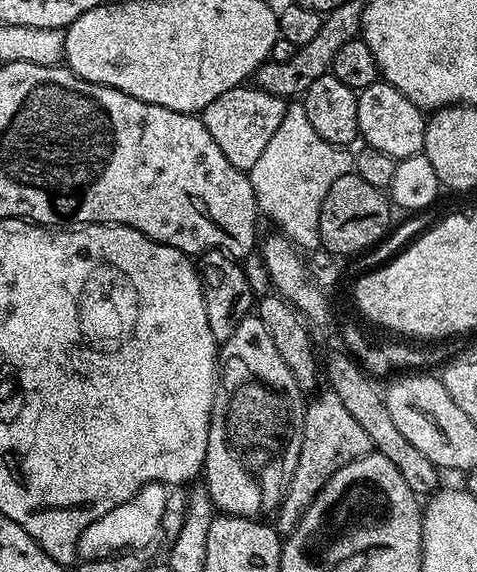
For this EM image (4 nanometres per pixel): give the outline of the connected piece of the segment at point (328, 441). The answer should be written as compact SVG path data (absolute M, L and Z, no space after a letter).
M325 391L313 402L306 406L306 418L302 428L302 442L300 443L300 459L296 459L296 471L286 488L286 495L276 510L276 528L279 534L288 535L300 523L300 519L308 511L310 504L318 497L318 493L326 486L328 479L340 471L348 463L361 457L367 457L372 452L372 439L364 432L364 427L352 419L348 407L334 394Z

